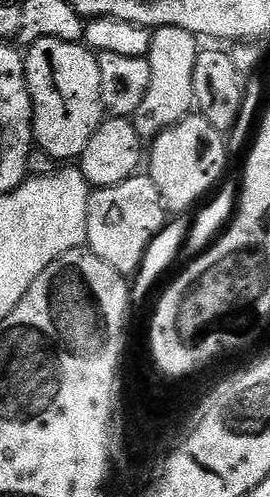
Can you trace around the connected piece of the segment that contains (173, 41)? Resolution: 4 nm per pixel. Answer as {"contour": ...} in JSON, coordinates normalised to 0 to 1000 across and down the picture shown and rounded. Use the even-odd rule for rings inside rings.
{"contour":[[[644,52],[578,54],[563,70],[559,97],[544,111],[559,137],[559,169],[544,177],[544,193],[530,193],[530,209],[515,209],[515,217],[500,217],[485,233],[500,266],[515,266],[526,282],[563,282],[619,256],[700,235],[722,213],[715,153],[737,107],[733,70],[693,64],[693,56]]]}

